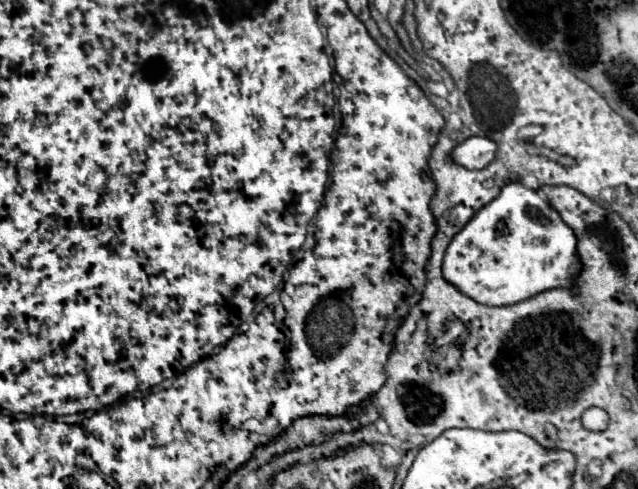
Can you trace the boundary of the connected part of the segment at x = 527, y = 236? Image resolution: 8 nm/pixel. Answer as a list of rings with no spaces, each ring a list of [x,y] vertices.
[[[512,180],[502,186],[500,196],[486,204],[448,244],[442,274],[444,280],[456,286],[468,298],[486,306],[508,306],[526,300],[550,288],[564,288],[564,280],[572,280],[572,264],[576,260],[576,236],[562,222],[558,212],[536,192],[522,182]]]

